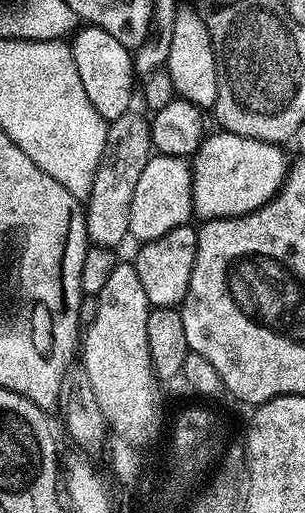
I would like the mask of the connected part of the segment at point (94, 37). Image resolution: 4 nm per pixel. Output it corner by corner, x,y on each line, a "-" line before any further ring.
93,26
79,27
73,33
70,49
76,58
76,70
80,70
80,82
84,82
88,102
96,106
96,114
109,122
131,111
130,99
133,96
135,99
136,96
136,73
131,49
120,46
120,42
116,42
116,38
108,34
108,30

